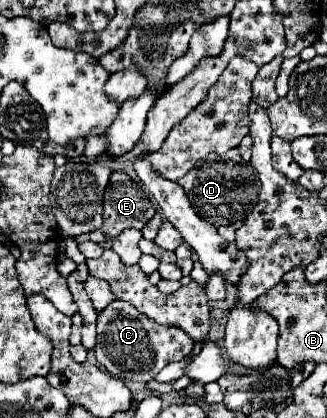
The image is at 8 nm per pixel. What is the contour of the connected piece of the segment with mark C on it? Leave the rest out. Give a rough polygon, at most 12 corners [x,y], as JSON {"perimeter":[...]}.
{"perimeter":[[128,302],[98,314],[96,360],[120,380],[154,380],[194,340]]}

